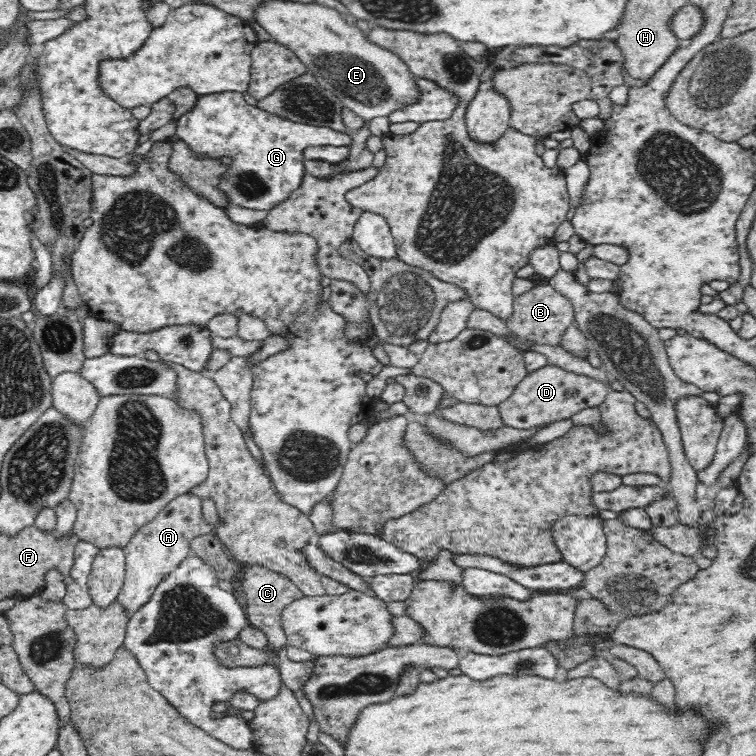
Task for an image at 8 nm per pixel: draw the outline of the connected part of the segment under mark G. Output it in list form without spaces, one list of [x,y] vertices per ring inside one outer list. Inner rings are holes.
[[[222,91],[197,95],[195,105],[186,114],[183,114],[177,122],[174,139],[181,140],[188,147],[188,150],[191,150],[197,158],[213,158],[213,160],[222,160],[222,158],[224,158],[228,160],[227,167],[217,182],[217,188],[219,188],[220,192],[223,192],[223,197],[227,200],[227,204],[230,209],[235,206],[239,206],[247,209],[269,211],[271,208],[283,203],[292,194],[292,192],[302,186],[302,180],[304,180],[304,176],[307,174],[304,170],[304,162],[306,162],[307,159],[306,155],[304,155],[306,148],[320,146],[350,146],[352,136],[343,132],[338,132],[336,129],[328,128],[328,126],[312,126],[310,124],[302,124],[283,119],[278,115],[266,112],[257,105],[253,106],[248,104],[244,97],[242,97],[241,92]]]

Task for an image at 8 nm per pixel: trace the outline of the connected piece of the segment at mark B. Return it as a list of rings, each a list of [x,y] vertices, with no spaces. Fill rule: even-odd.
[[[540,284],[534,286],[534,288],[530,290],[530,292],[524,292],[522,296],[515,296],[515,301],[513,302],[513,312],[512,314],[510,314],[510,317],[504,320],[505,326],[508,328],[508,332],[511,332],[511,338],[508,337],[500,337],[500,338],[505,338],[506,342],[509,342],[509,344],[511,344],[511,346],[514,347],[514,349],[516,349],[516,351],[520,353],[530,352],[532,344],[540,344],[540,345],[549,344],[549,346],[564,347],[565,341],[563,340],[563,336],[566,330],[568,330],[568,328],[570,328],[571,325],[575,324],[574,320],[575,320],[574,308],[572,307],[572,305],[570,305],[570,302],[568,302],[567,298],[562,297],[562,295],[560,295],[558,292],[555,292],[555,289],[550,284]]]

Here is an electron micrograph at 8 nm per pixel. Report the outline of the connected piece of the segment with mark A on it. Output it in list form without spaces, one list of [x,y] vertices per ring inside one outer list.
[[[183,494],[172,499],[149,523],[140,527],[130,542],[124,546],[126,574],[123,580],[117,603],[122,606],[127,615],[134,616],[144,604],[152,598],[156,587],[168,576],[188,555],[191,540],[196,535],[214,531],[214,526],[208,525],[202,519],[201,501],[193,494]]]

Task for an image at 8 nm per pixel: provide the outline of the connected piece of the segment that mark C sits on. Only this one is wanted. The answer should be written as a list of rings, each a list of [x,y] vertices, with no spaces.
[[[245,565],[241,581],[243,595],[246,596],[246,618],[254,628],[261,630],[267,638],[266,650],[274,655],[289,645],[289,639],[282,628],[281,612],[291,602],[303,596],[303,592],[283,574],[268,570],[262,565]]]

